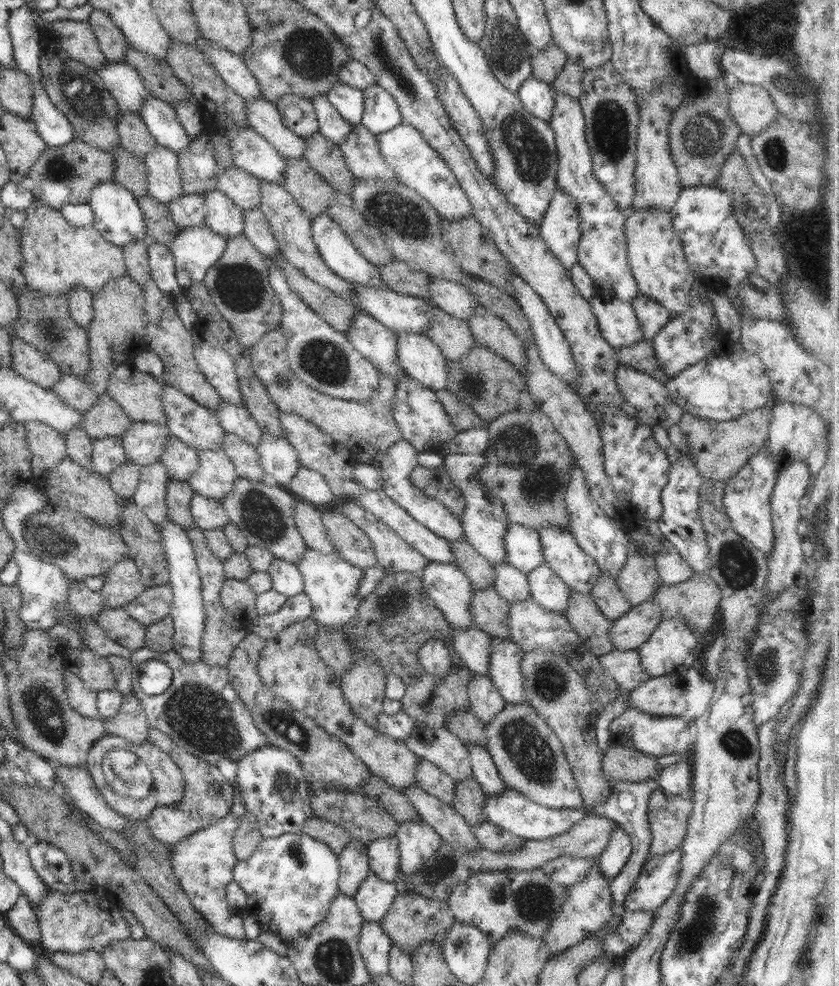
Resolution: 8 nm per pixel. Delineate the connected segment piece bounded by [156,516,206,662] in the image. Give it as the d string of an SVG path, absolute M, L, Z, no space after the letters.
M167 516L163 524L156 524L165 550L167 566L169 568L169 585L172 587L173 597L170 605L170 616L173 618L173 651L177 652L187 662L198 662L203 652L202 637L205 629L205 610L201 595L201 576L196 564L192 543L187 531Z

